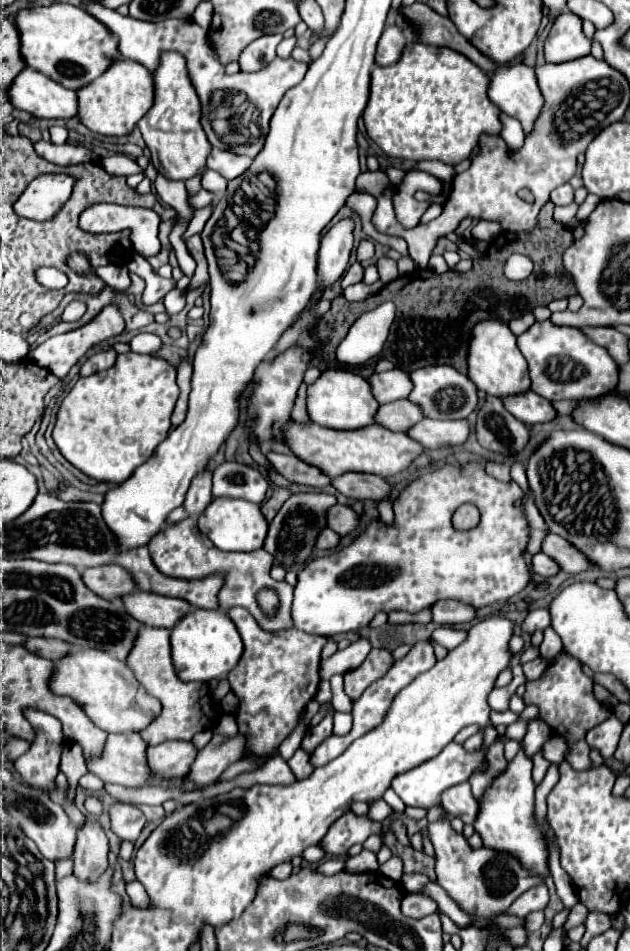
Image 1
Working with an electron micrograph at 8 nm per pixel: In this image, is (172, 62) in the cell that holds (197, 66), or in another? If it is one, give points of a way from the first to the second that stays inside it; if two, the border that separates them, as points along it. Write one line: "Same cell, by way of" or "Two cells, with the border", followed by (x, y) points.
Two cells, with the border (153, 74), (158, 69), (162, 53), (176, 52), (184, 57), (190, 81), (201, 103), (201, 124), (206, 132), (208, 141), (212, 145)

